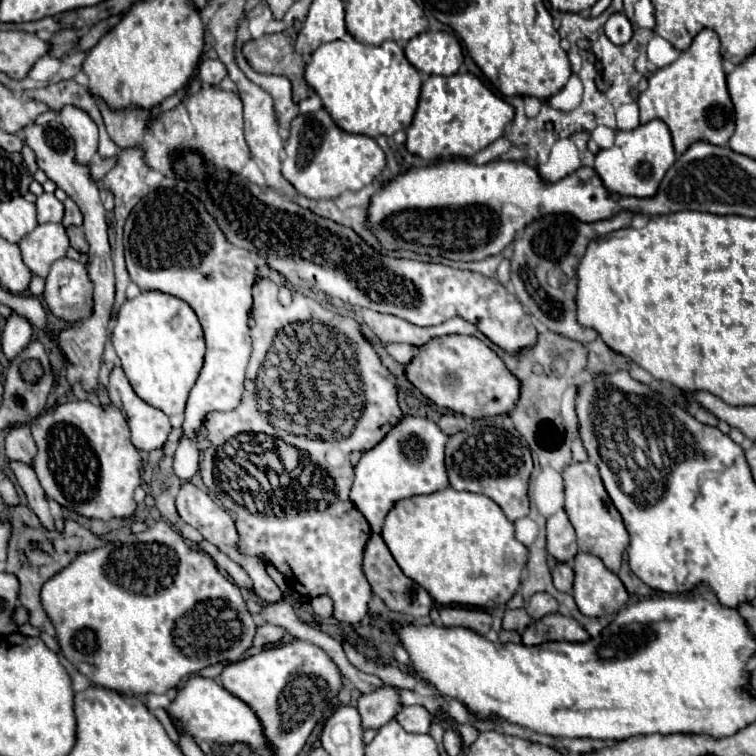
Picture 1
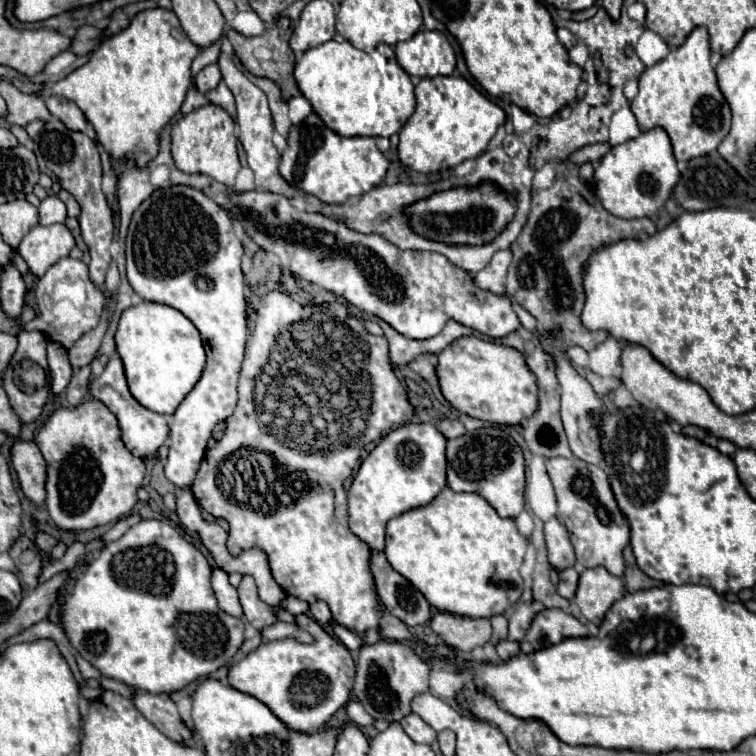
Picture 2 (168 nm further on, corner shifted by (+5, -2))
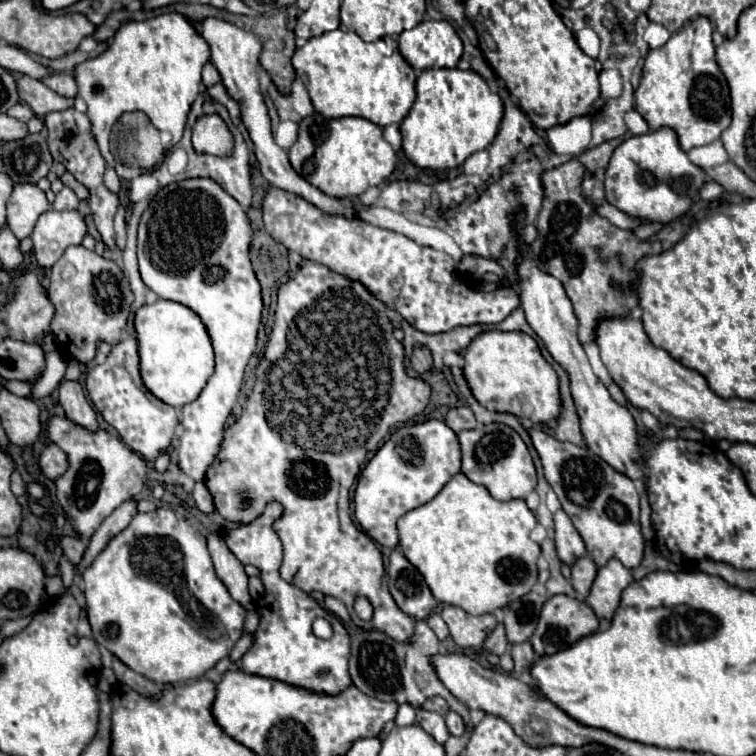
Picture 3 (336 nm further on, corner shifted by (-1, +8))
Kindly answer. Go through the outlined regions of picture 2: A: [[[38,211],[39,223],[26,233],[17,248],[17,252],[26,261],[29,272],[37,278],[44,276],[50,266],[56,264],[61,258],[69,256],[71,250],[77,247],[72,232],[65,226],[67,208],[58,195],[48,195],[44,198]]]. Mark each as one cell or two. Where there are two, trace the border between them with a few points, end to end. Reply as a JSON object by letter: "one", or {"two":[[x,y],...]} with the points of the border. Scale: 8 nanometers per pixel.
{"A":{"two":[[39,222],[41,225],[56,222],[64,223]]}}

